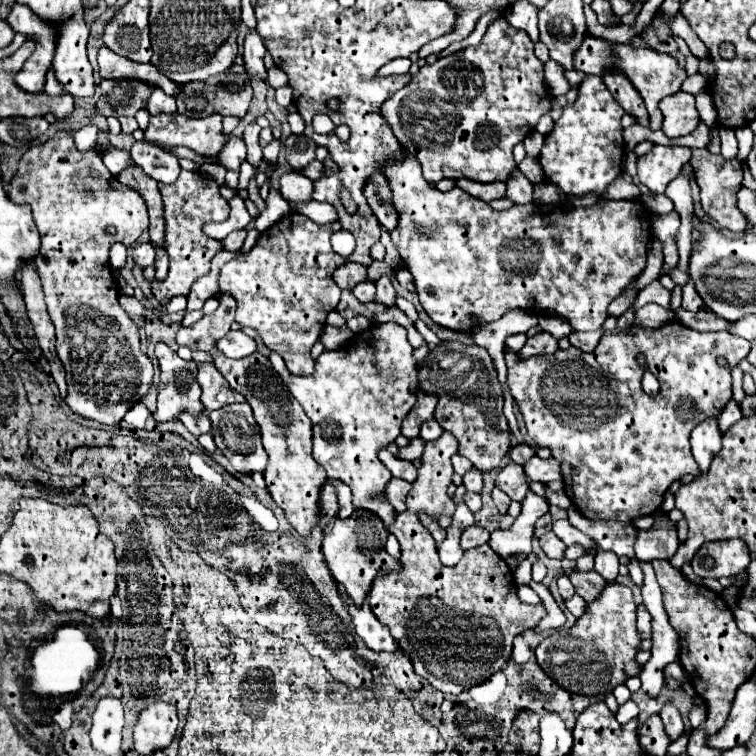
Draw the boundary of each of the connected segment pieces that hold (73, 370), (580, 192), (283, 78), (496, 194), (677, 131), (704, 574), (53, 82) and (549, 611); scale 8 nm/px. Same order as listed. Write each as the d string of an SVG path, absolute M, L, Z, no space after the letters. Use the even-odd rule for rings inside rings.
M58 132L56 138L48 140L42 146L32 146L24 152L18 172L10 182L10 198L16 204L28 204L32 210L32 218L42 238L42 250L34 260L36 270L40 274L48 314L56 328L56 348L58 358L66 370L68 382L68 398L66 404L70 410L82 418L96 420L106 426L118 426L124 414L140 402L150 386L154 368L150 358L140 350L140 334L136 322L118 306L116 298L120 290L114 288L112 272L102 272L110 268L108 252L114 242L124 246L132 246L144 230L148 230L148 210L138 192L120 186L120 182L106 170L102 164L100 148L108 144L104 132L98 134L98 146L90 152L80 152L70 138L70 132ZM106 226L114 226L116 234L108 236Z
M584 78L578 88L578 98L574 100L572 106L564 108L554 130L544 140L538 160L544 168L546 180L558 186L568 196L584 196L588 192L602 194L608 188L608 184L622 172L620 170L622 168L622 124L620 124L622 114L624 108L618 106L618 102L612 98L602 78Z
M280 68L267 70L267 83L274 89L278 89L288 84L288 76Z
M458 178L458 180L456 180L456 186L458 186L458 188L464 188L468 194L478 196L478 198L484 200L484 202L504 198L504 194L506 194L506 184L504 184L504 182L480 184L480 182L474 182L474 180L470 180L470 178Z
M678 92L660 102L660 110L664 114L664 134L668 138L678 138L692 134L700 124L700 116L694 104L694 96L688 92Z
M718 540L704 544L696 552L692 568L700 578L722 578L744 572L748 562L748 546L742 540Z
M53 66L50 67L50 74L46 75L44 90L48 95L54 97L65 94L63 86L55 79Z
M530 582L528 586L536 590L536 594L538 594L538 596L540 596L540 600L542 600L542 606L546 608L546 618L544 618L540 624L536 624L534 632L538 632L538 634L540 634L540 632L544 632L544 630L564 626L566 616L564 616L564 612L560 610L560 606L556 604L556 600L552 598L550 590L548 590L544 584L536 584L536 582Z

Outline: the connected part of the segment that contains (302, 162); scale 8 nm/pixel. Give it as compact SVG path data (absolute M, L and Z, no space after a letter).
M290 134L284 140L284 148L286 148L286 160L292 166L292 170L302 170L314 160L316 142L312 142L312 138L304 134Z

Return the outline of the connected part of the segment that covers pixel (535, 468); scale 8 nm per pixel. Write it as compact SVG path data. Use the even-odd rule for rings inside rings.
M534 456L534 458L530 458L530 460L524 464L524 470L526 470L526 474L528 474L532 480L538 480L538 482L562 480L562 468L560 468L560 462L556 462L556 458L542 460L542 458Z

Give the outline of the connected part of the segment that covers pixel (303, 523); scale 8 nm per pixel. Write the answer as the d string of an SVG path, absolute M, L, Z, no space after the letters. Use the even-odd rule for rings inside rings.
M220 350L212 352L214 366L220 370L220 374L228 380L232 390L244 394L246 402L252 406L254 418L260 428L264 450L268 452L268 468L264 472L268 492L274 498L274 502L284 510L288 522L294 526L294 530L300 536L310 536L312 528L320 522L320 490L326 484L328 476L326 470L316 464L312 458L312 422L304 414L302 406L292 398L280 376L276 374L248 374L248 366L244 360L230 360Z

